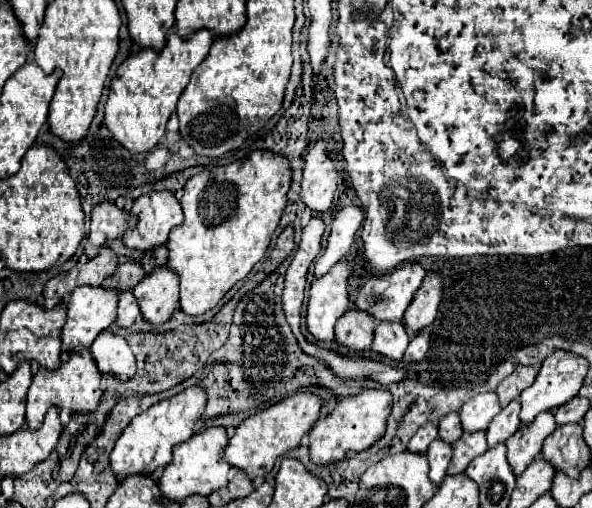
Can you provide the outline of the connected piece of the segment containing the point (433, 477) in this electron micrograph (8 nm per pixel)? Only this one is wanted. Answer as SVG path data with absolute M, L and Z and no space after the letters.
M438 438L430 444L430 448L426 452L426 458L428 458L428 464L430 464L428 478L434 486L440 486L444 482L446 468L450 464L450 456L452 456L452 446L450 444L440 442Z

